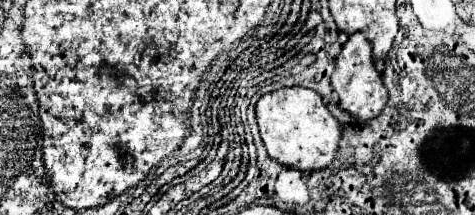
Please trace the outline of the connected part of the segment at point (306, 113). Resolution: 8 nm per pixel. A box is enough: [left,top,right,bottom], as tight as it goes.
[257,87,341,171]

